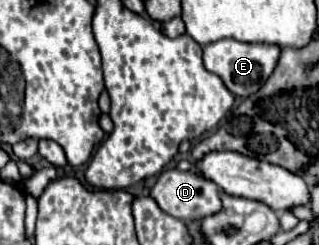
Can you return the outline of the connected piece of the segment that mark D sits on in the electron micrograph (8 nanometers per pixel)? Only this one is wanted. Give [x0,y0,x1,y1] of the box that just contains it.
[151,168,221,222]

